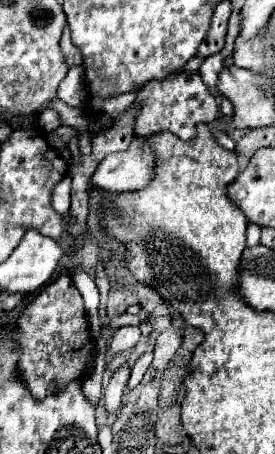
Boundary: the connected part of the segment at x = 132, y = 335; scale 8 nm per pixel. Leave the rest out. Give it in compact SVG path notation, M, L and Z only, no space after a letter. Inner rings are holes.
M126 327L126 329L118 329L108 351L106 351L106 365L122 351L128 351L132 349L140 339L140 329L138 327Z

